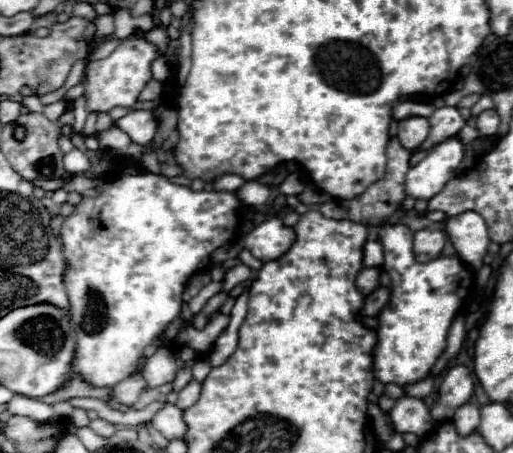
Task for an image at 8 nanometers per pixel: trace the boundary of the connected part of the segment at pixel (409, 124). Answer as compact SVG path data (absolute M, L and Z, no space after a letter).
M408 117L404 121L400 121L400 131L398 131L398 139L402 143L402 147L406 147L408 151L416 151L422 147L422 143L428 139L430 135L430 125L426 117Z

